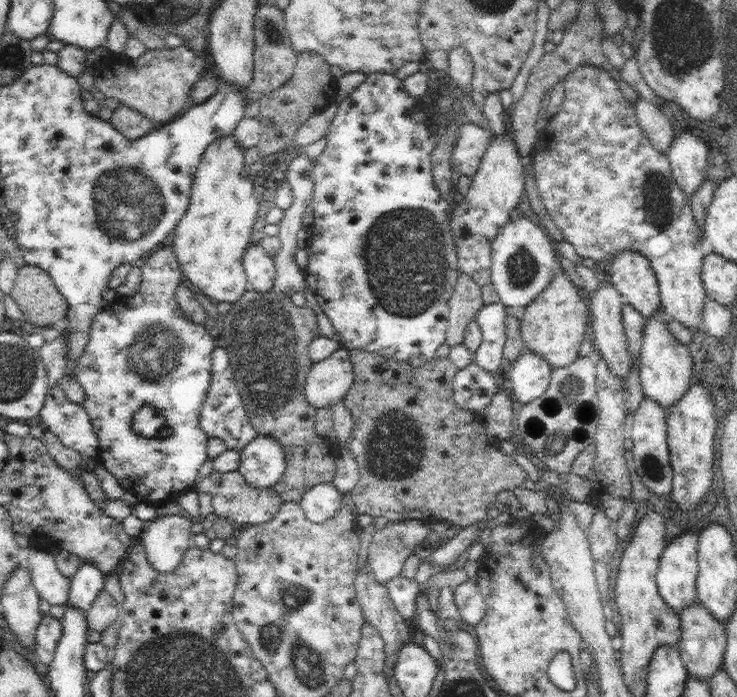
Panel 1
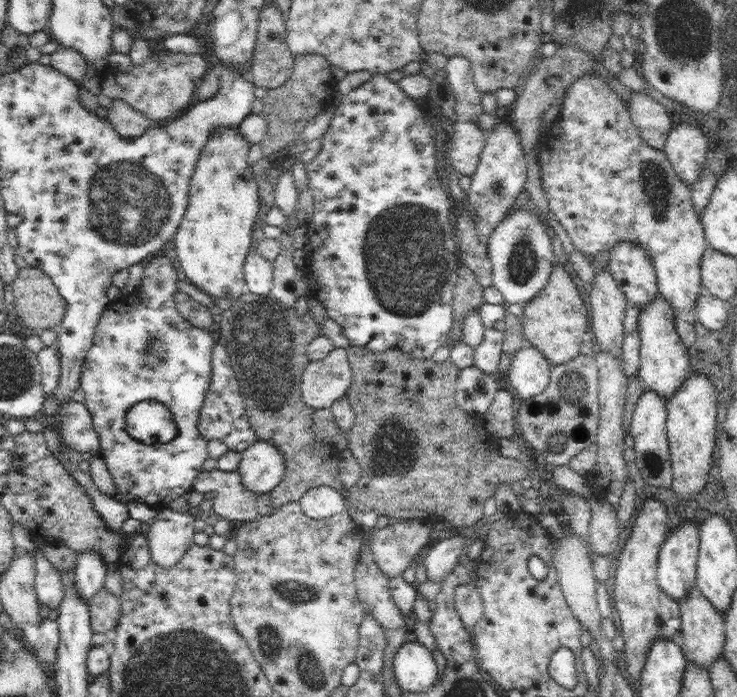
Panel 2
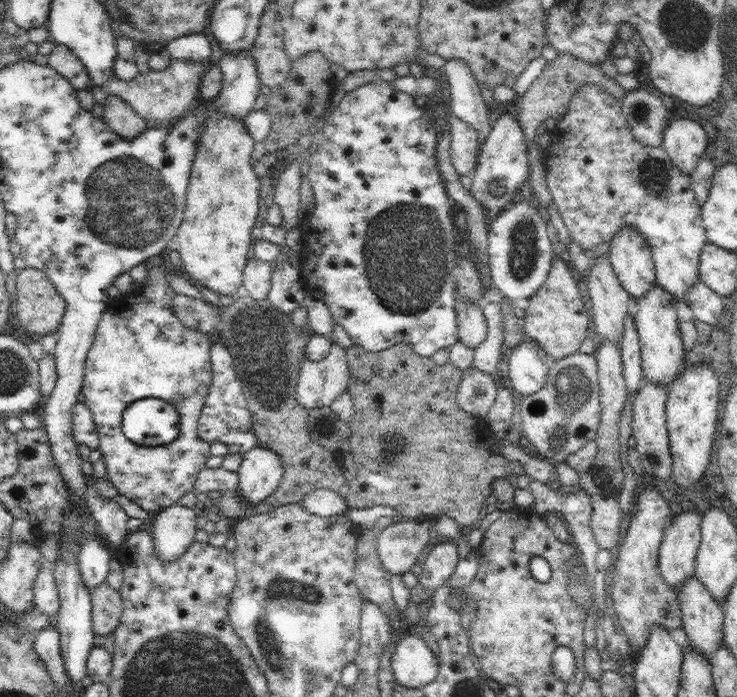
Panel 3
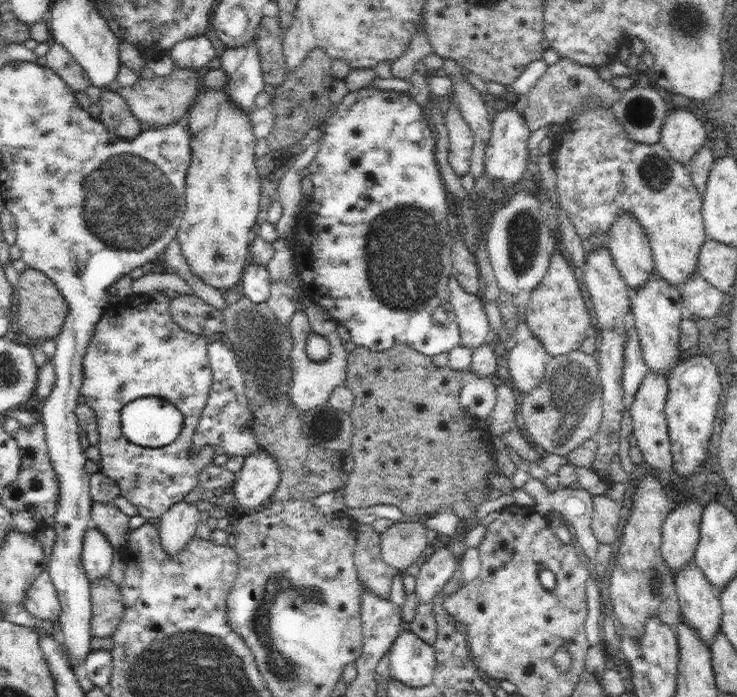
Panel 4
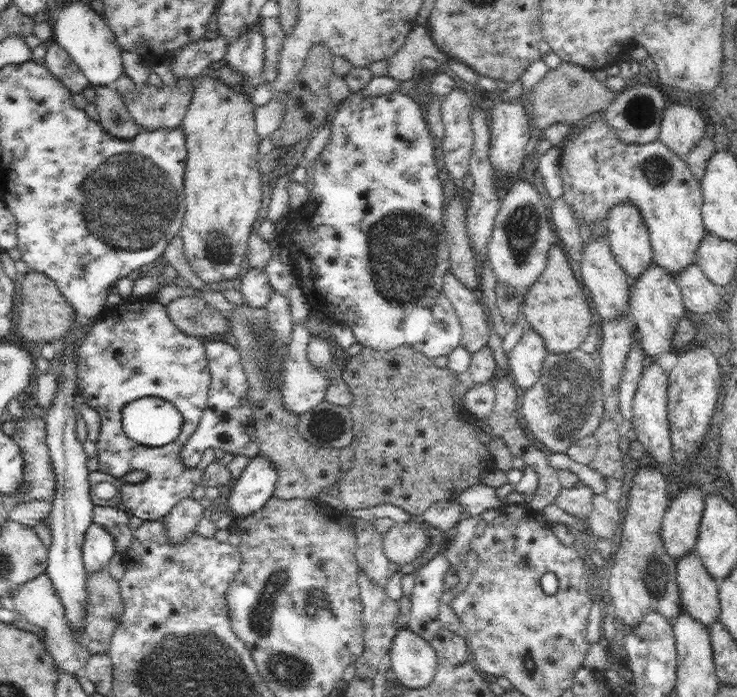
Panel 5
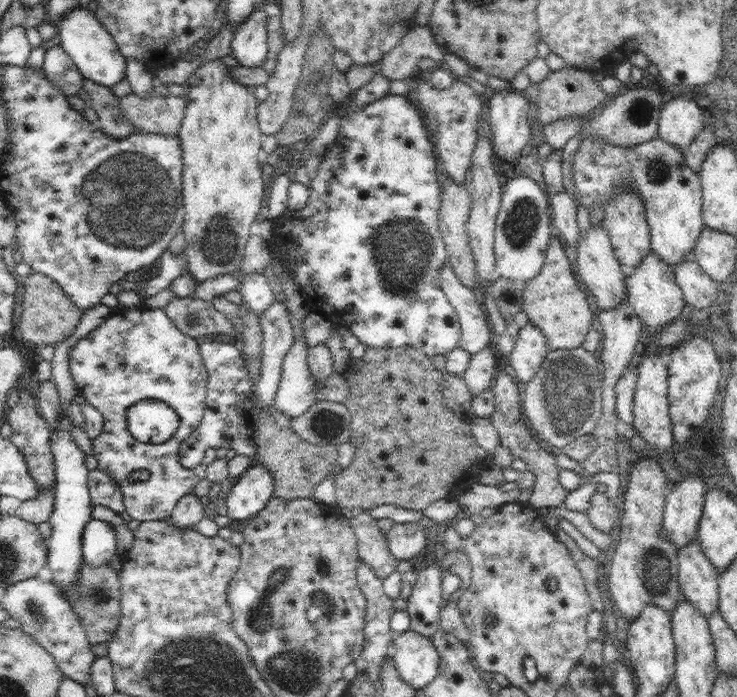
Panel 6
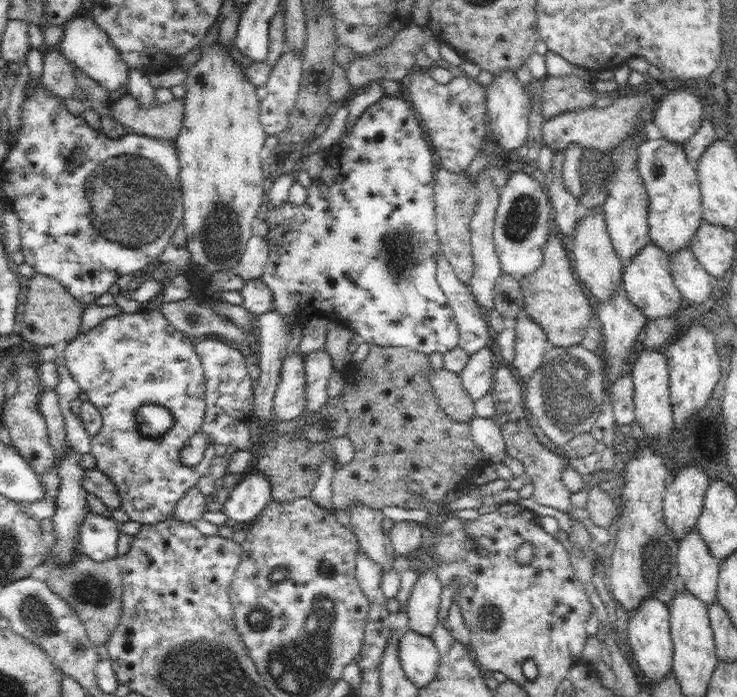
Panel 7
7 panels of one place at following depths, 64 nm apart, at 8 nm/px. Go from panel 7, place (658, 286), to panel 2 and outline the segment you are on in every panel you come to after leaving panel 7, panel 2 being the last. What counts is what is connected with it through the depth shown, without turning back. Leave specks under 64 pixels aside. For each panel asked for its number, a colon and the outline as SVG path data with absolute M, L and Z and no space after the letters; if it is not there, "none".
2: M655 294L655 298L651 302L647 302L645 306L639 306L637 330L639 330L639 340L641 340L637 378L639 378L641 386L653 388L653 392L665 396L665 400L667 400L689 376L689 370L687 370L689 352L675 330L675 310L673 310L671 302L665 300L661 294Z
3: M655 282L655 286L635 300L635 328L639 334L639 350L641 350L641 368L645 380L659 382L661 386L669 388L673 378L685 368L685 348L683 338L677 322L677 304L679 298L671 292L667 292L661 284Z
4: M653 270L653 274L647 278L645 284L641 284L639 288L631 292L629 312L633 314L635 330L639 334L639 346L641 346L643 360L649 368L659 370L665 376L667 376L667 372L663 372L665 364L669 360L679 360L683 356L683 352L679 350L679 332L681 332L681 312L679 310L681 308L683 308L683 300L681 300L679 290L671 282L667 282L657 270Z
5: M651 262L649 268L633 278L629 282L629 314L633 316L635 324L637 324L637 332L639 332L639 342L641 348L645 350L647 360L655 360L657 354L661 352L671 352L671 336L677 330L679 320L685 316L685 306L683 306L683 298L681 298L681 290L675 282L675 276L665 270L663 266L659 266L657 262Z
6: M653 250L643 256L639 266L633 266L631 270L625 272L625 288L627 288L625 300L633 306L635 314L641 318L643 332L647 336L653 336L657 328L661 328L661 326L669 324L671 320L675 320L681 314L681 308L685 306L683 292L675 284L673 268L665 260L661 260L661 256L655 254Z

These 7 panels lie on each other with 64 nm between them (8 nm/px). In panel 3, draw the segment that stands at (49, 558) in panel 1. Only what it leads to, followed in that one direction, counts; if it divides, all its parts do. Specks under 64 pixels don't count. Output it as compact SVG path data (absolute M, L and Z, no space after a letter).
M45 564L41 576L35 584L35 612L49 616L59 616L61 612L61 594L57 590L57 582L53 576L53 566Z

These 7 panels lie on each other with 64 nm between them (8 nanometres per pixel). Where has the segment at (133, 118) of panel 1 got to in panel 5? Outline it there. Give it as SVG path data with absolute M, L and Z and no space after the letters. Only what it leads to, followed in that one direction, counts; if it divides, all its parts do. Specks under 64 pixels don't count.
M89 84L89 90L93 90L93 104L95 104L97 118L99 118L97 124L101 124L101 128L107 130L109 136L129 140L141 130L139 126L133 124L131 116L123 108L121 96L113 88Z

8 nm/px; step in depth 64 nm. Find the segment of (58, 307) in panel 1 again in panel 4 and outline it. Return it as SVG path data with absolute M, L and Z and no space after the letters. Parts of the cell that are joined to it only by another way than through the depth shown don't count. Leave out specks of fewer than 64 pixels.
M25 268L25 272L19 278L17 292L19 292L19 308L17 308L19 326L23 326L33 340L43 340L43 342L57 340L69 316L69 302L63 298L63 292L61 288L57 288L57 282L51 280L41 270Z

